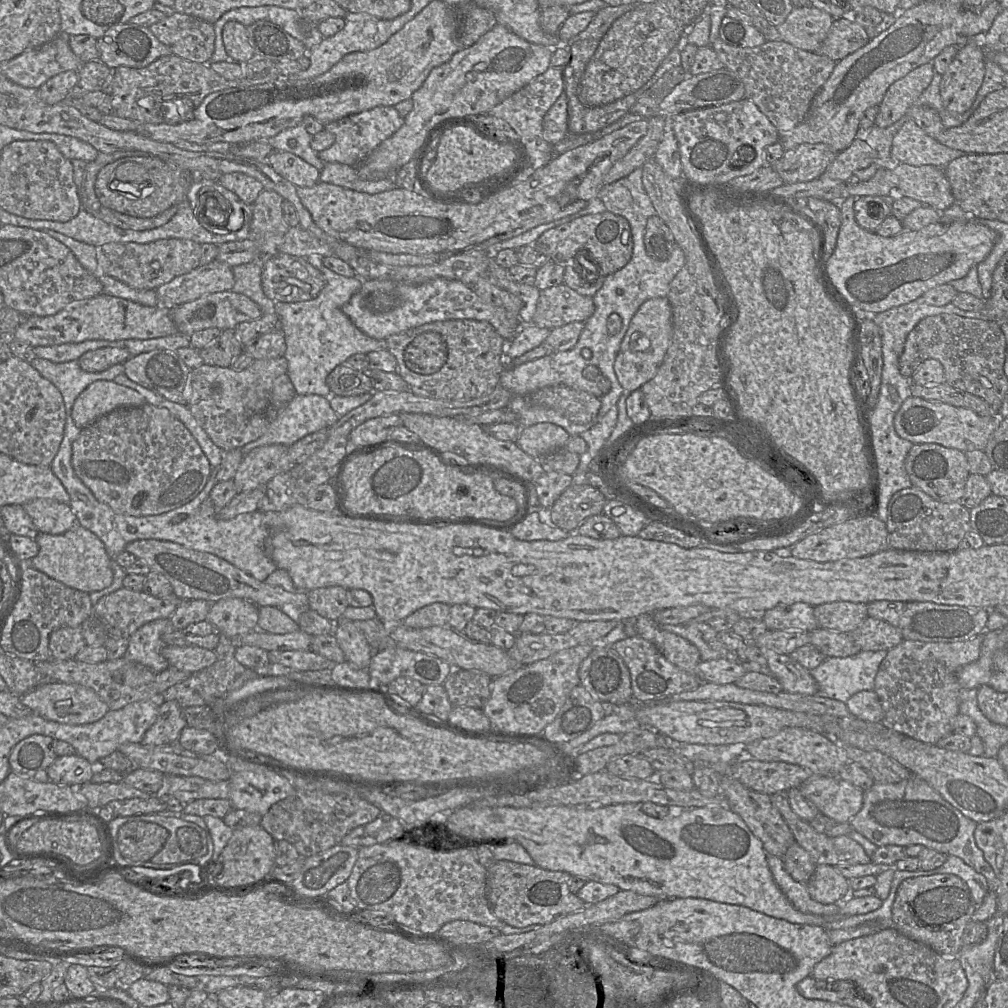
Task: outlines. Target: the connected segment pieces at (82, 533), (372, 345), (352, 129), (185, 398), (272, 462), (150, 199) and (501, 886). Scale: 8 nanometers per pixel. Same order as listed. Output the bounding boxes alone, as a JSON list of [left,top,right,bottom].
[[24,524,112,594],[274,254,386,397],[318,106,404,166],[124,349,191,405],[233,444,287,492],[95,156,187,218],[487,860,587,928]]

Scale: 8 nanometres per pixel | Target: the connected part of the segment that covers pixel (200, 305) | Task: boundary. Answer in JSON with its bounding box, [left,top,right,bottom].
[170,290,262,336]

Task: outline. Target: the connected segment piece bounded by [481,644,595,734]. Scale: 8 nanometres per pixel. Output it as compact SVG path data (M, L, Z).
M581 644L564 649L548 658L519 666L493 678L490 697L481 708L491 722L491 728L516 734L542 733L557 717L572 689L580 684L579 667L594 646Z

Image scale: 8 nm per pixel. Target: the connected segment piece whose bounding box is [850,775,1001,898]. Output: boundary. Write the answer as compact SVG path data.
M912 775L898 783L874 785L864 793L862 809L850 820L853 830L865 836L876 846L899 845L923 845L937 850L946 855L954 855L961 858L966 864L973 867L978 873L987 879L989 890L995 892L998 898L998 890L1001 881L996 876L991 865L985 860L982 850L977 846L974 838L977 822L966 817L961 811L947 802L928 782L919 776Z

